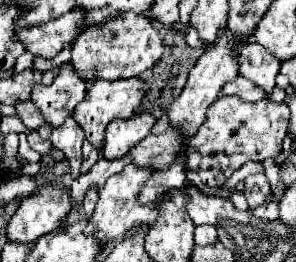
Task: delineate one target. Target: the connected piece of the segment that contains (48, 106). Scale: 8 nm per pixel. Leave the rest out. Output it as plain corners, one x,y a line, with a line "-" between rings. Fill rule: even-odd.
71,63
61,65
59,75
49,87
37,85
31,93
31,101
37,105
37,109
45,117
45,123
51,127
63,125
63,121
73,113
75,105
81,103
83,97
85,83
79,79

